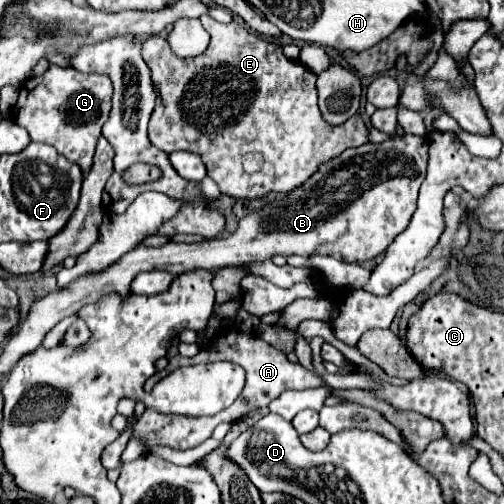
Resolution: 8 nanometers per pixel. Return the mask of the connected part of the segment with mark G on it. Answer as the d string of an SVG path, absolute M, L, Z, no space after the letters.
M49 66L43 76L31 77L18 93L15 122L23 126L33 142L53 146L69 162L77 164L81 172L93 166L93 154L101 136L101 126L111 110L113 84L105 74L83 74L75 68Z

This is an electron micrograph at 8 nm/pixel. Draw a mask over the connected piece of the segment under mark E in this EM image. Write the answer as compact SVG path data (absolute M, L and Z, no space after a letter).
M207 14L201 16L201 24L209 32L211 42L205 54L197 58L177 58L163 36L151 36L143 42L143 58L151 68L159 98L159 108L149 122L153 146L167 154L175 150L199 154L207 166L207 176L219 184L221 194L237 200L255 200L269 192L291 192L311 178L321 162L367 142L369 130L359 114L339 126L331 126L321 118L315 90L317 76L307 66L301 68L301 62L289 60L281 44L267 42L237 22L221 24Z

